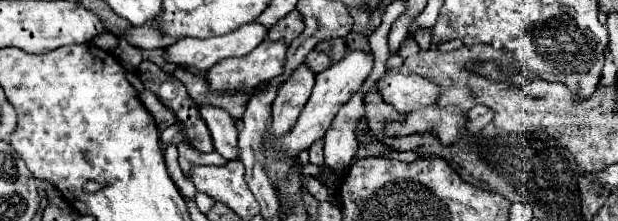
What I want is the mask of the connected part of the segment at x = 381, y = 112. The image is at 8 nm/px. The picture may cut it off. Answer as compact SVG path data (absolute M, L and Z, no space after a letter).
M371 87L365 93L363 103L365 103L365 111L367 111L367 115L365 115L367 117L367 123L369 123L369 127L373 127L373 131L381 131L381 123L385 123L385 119L393 119L393 121L405 119L401 113L397 113L393 107L389 107L381 99L377 87Z

